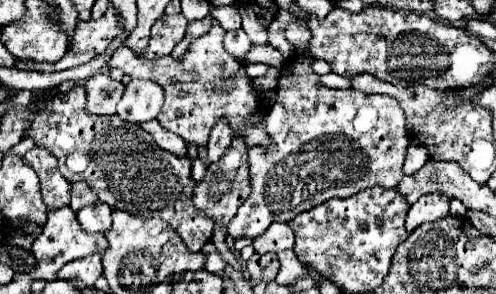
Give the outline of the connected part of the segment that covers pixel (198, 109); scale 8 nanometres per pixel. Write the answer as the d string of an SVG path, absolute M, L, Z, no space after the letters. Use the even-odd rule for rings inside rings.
M213 21L213 27L207 35L201 35L197 37L191 45L189 45L189 51L181 57L181 59L173 59L171 55L167 57L161 57L161 59L141 59L137 57L131 49L126 46L119 47L111 59L107 61L107 67L109 69L121 69L125 75L129 77L139 77L139 79L151 79L151 81L157 81L163 89L165 89L165 103L157 115L159 123L177 133L179 137L183 137L187 141L187 145L197 145L199 149L203 149L207 145L207 139L209 139L209 133L211 129L221 121L225 119L233 131L233 135L241 135L241 139L245 139L245 145L251 149L251 147L269 147L269 135L265 131L265 115L267 115L267 109L261 107L261 93L253 91L253 81L247 77L245 73L245 65L241 65L239 61L235 61L225 49L223 49L223 37L225 37L225 29L219 27L217 21Z

